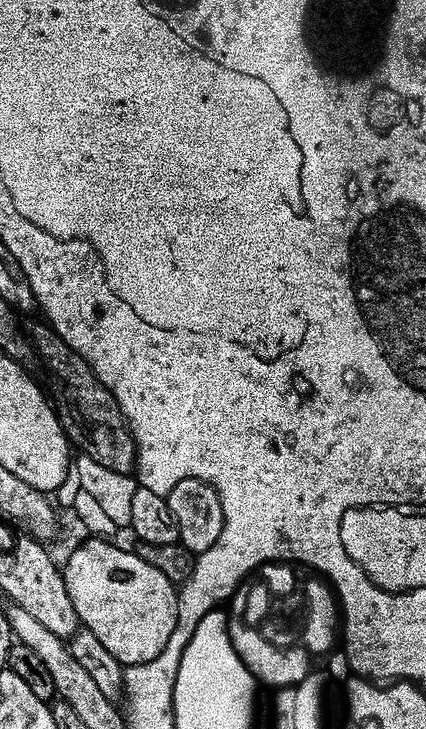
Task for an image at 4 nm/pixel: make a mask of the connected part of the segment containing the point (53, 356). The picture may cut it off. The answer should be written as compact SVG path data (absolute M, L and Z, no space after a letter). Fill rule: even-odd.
M37 318L29 324L27 321L26 328L30 333L35 355L38 360L40 356L44 363L50 400L64 432L68 435L69 445L77 453L94 458L94 462L106 466L106 470L114 470L118 474L131 473L136 467L136 443L114 394L110 394L110 390L102 386L88 363L74 350L70 350L70 346L66 346L66 342L62 342L62 338L47 327L43 319Z

